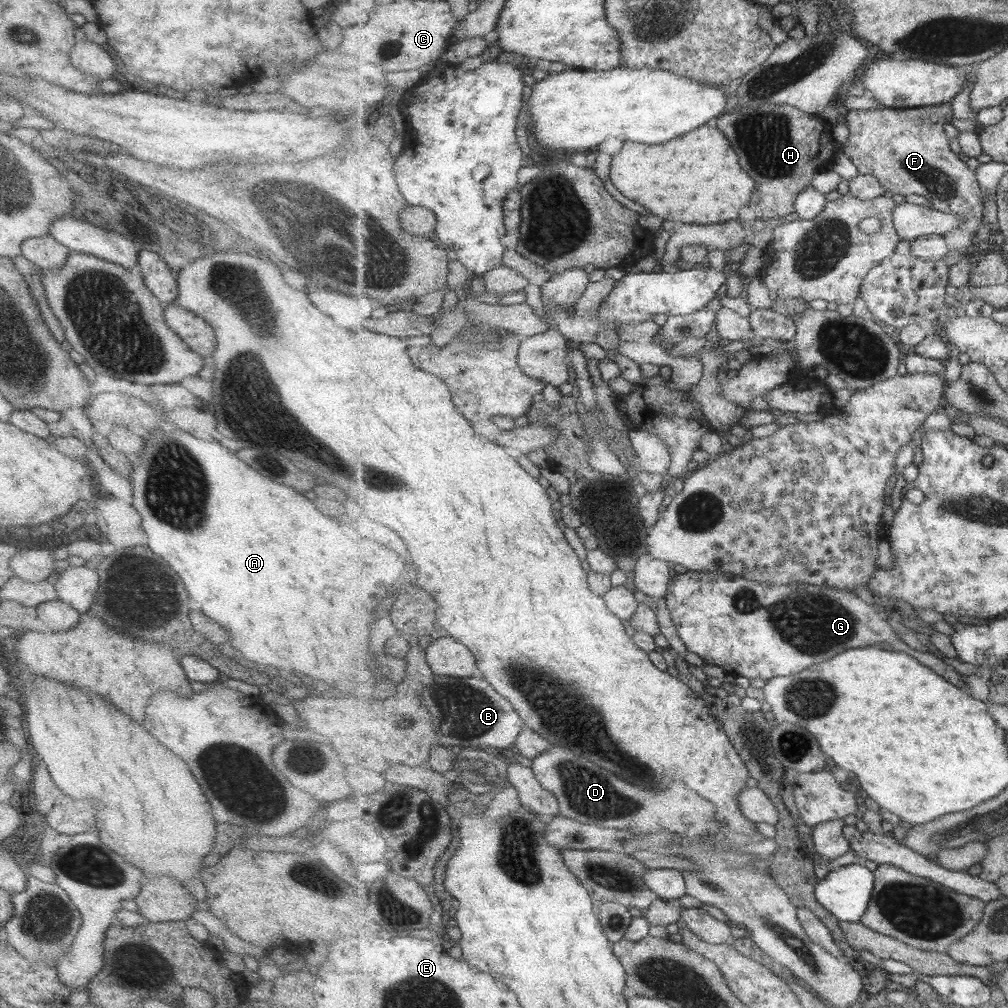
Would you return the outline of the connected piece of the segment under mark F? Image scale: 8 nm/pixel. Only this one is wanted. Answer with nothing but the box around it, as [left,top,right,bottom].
[843,104,985,242]

